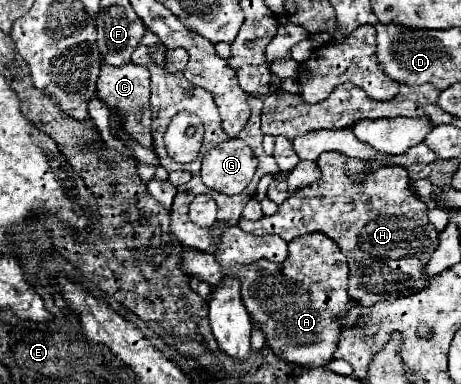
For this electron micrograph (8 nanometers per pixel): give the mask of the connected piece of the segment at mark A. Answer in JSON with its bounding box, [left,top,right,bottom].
[181,233,351,367]

